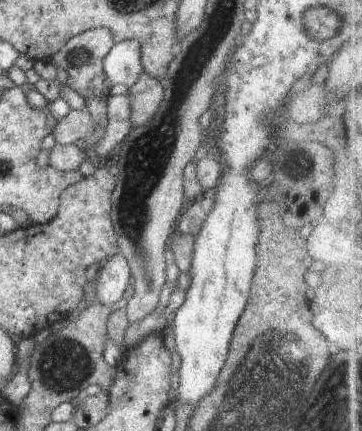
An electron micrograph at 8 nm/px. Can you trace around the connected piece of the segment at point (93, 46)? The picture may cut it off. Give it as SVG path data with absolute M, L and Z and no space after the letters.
M106 28L86 30L86 32L70 38L60 49L60 52L57 52L49 62L56 68L64 70L67 74L65 85L76 90L80 96L103 96L106 98L111 86L106 74L104 74L102 60L106 58L114 45L114 38L112 38L110 30L106 30Z

